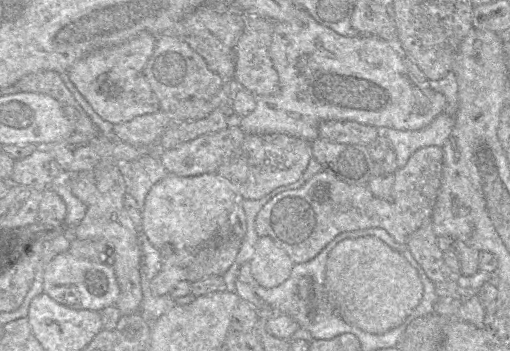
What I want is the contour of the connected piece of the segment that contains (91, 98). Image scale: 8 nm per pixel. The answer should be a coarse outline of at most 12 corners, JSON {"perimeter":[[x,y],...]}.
{"perimeter":[[156,36],[93,50],[69,79],[112,124],[156,112]]}

